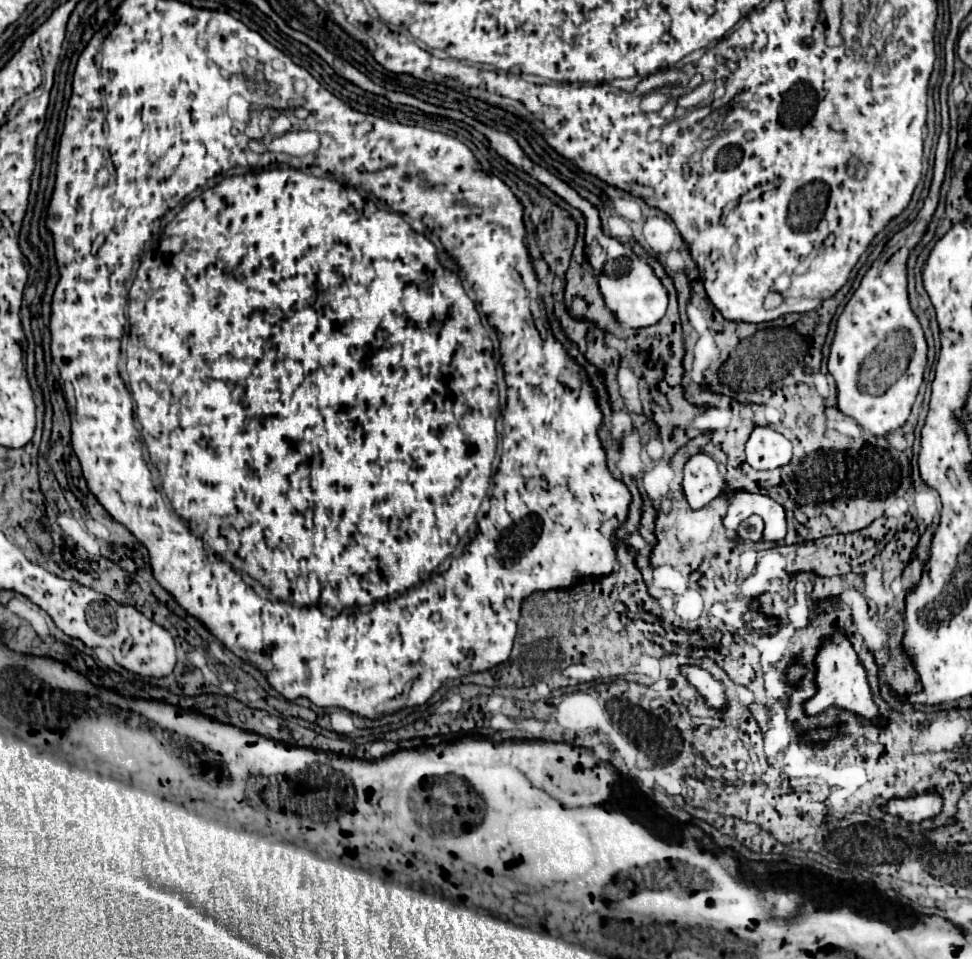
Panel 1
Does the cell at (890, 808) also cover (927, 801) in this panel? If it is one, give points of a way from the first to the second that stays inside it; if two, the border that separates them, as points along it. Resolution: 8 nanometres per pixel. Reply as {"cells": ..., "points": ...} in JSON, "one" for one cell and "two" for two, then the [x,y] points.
{"cells":"one","points":[[909,808]]}

